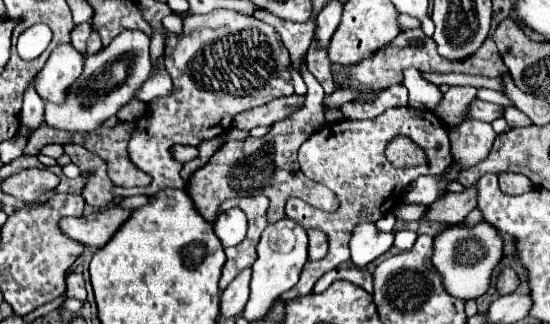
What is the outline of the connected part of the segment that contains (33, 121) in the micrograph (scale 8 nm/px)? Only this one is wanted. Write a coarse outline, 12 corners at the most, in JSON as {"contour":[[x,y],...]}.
{"contour":[[36,78],[24,90],[20,124],[38,128],[44,104],[36,92]]}

